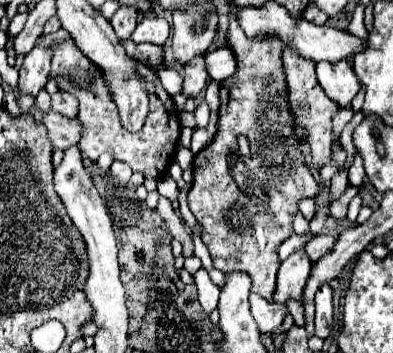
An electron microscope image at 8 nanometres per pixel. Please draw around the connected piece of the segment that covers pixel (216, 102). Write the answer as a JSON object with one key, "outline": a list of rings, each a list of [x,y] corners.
{"outline":[[[211,81],[206,88],[205,100],[211,111],[218,111],[220,107],[219,85],[215,81]]]}

